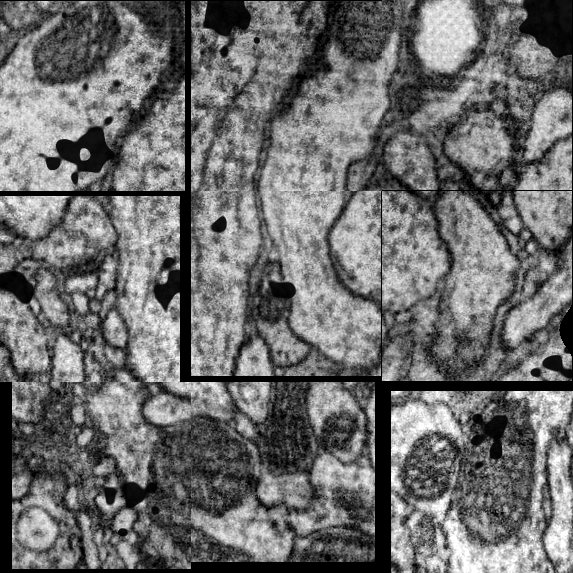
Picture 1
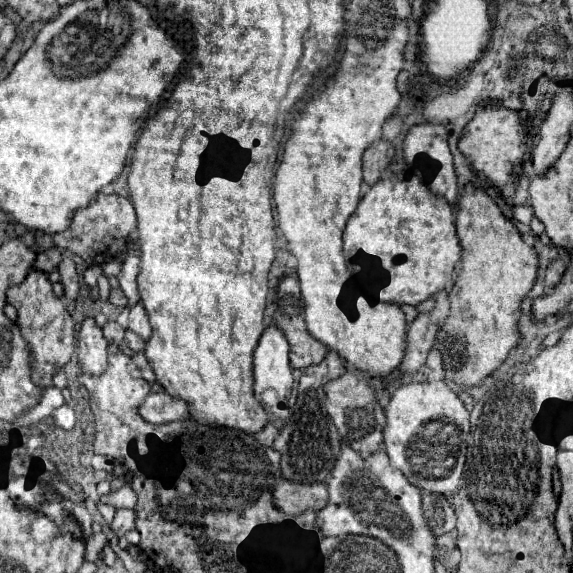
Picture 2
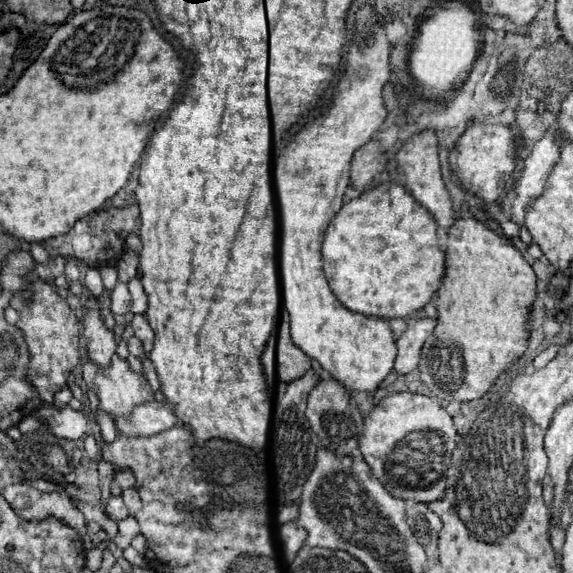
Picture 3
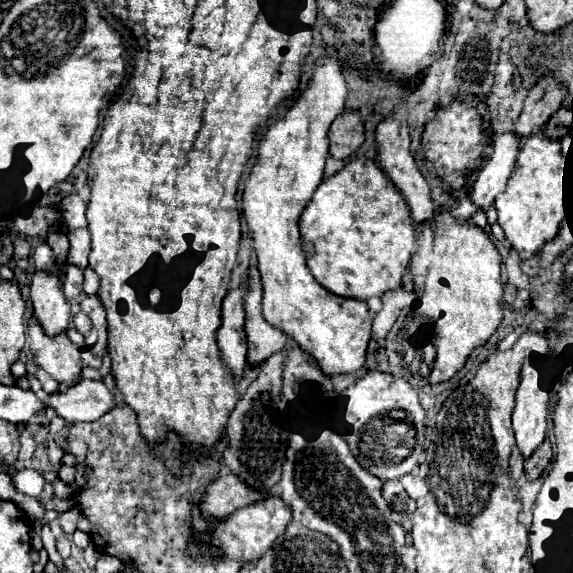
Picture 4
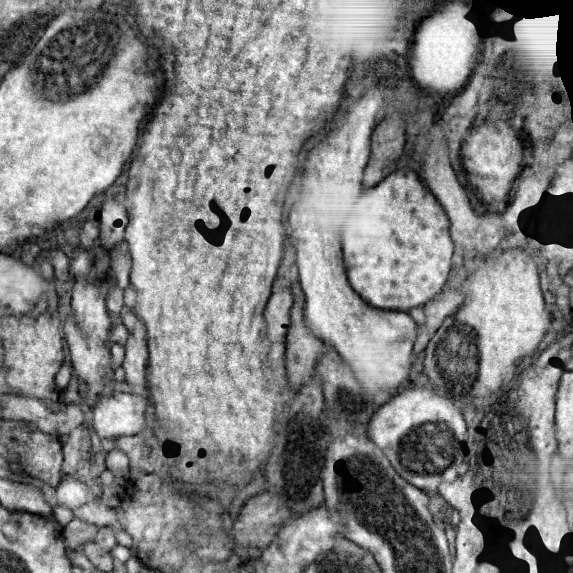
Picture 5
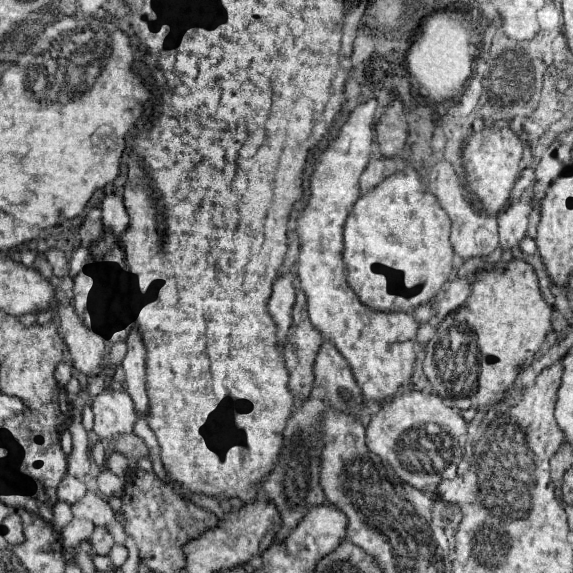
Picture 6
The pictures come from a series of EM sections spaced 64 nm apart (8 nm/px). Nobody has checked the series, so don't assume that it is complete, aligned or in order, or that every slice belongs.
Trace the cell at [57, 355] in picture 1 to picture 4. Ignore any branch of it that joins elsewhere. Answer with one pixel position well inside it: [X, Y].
[52, 311]

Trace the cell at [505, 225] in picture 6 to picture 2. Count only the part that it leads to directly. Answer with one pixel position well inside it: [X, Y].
[565, 116]

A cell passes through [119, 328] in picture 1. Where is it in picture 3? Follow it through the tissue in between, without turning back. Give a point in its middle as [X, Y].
[142, 331]

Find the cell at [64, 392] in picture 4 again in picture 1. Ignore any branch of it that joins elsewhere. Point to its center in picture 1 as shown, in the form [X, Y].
[166, 410]

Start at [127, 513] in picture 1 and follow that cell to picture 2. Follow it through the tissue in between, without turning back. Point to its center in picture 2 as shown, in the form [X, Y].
[125, 519]

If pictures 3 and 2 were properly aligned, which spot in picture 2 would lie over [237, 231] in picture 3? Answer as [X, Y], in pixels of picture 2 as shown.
[224, 224]

